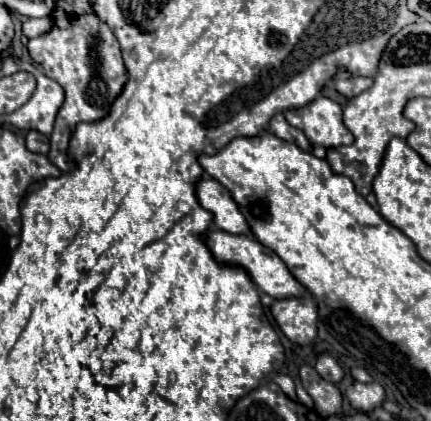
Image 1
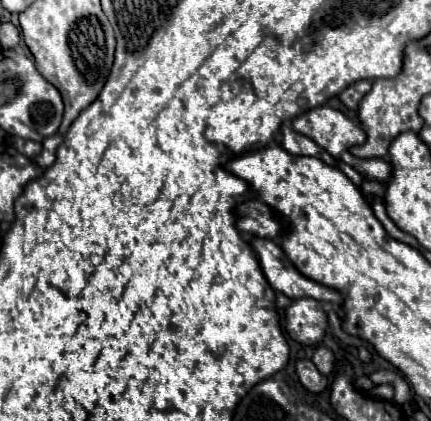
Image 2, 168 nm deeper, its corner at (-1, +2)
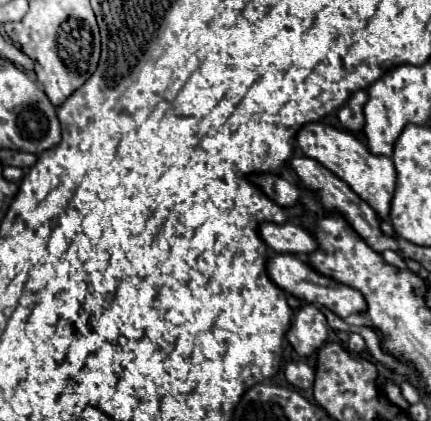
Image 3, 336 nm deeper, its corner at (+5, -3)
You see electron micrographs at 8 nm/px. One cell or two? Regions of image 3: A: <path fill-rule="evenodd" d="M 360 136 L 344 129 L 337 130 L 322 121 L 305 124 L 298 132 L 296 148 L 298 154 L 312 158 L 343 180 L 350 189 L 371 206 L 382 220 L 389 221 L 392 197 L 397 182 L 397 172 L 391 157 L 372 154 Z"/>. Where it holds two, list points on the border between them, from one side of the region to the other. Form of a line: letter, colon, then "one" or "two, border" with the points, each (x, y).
A: one

